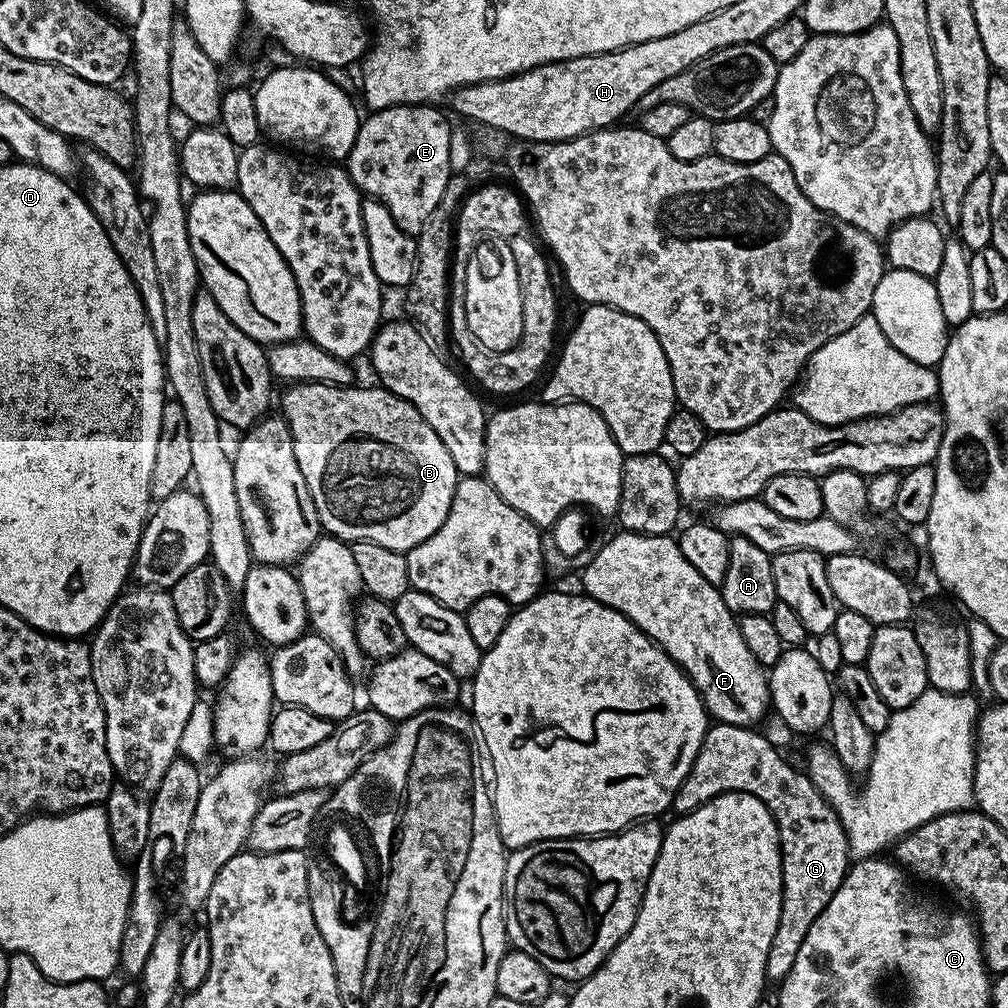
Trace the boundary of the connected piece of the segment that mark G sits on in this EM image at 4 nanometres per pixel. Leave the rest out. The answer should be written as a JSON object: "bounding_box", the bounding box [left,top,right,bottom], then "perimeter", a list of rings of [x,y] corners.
{"bounding_box":[671,723,850,982],"perimeter":[[[713,723],[704,733],[704,741],[692,763],[692,769],[686,774],[682,786],[676,791],[672,800],[671,811],[676,814],[693,812],[698,805],[721,796],[724,792],[745,792],[754,794],[768,807],[776,823],[780,835],[780,869],[782,870],[782,910],[778,914],[778,930],[774,930],[774,942],[770,942],[770,954],[766,954],[765,977],[769,981],[779,982],[790,974],[790,966],[798,958],[798,950],[802,950],[802,942],[806,942],[806,934],[810,934],[810,926],[826,910],[826,902],[834,898],[838,886],[842,886],[848,875],[850,857],[848,839],[842,830],[842,822],[838,814],[826,802],[826,798],[812,785],[812,780],[803,771],[791,768],[780,757],[780,752],[763,736],[751,727],[743,724]]]}

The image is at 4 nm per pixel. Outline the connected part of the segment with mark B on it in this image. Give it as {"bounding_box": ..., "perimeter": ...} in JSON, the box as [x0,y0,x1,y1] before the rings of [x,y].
{"bounding_box":[282,382,458,554],"perimeter":[[[305,382],[287,389],[282,416],[292,432],[294,458],[306,478],[320,527],[329,537],[345,542],[365,540],[406,554],[442,526],[458,479],[454,458],[413,404],[383,386],[356,387]]]}

